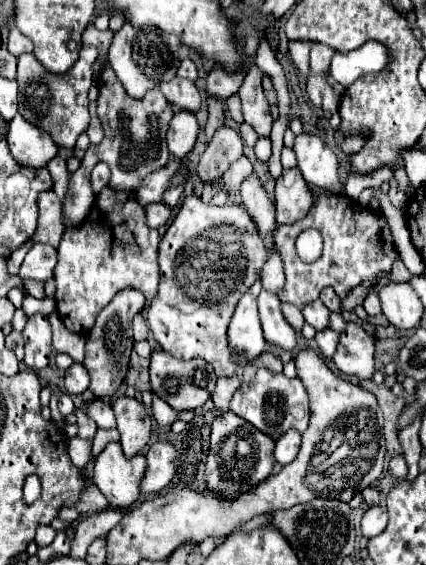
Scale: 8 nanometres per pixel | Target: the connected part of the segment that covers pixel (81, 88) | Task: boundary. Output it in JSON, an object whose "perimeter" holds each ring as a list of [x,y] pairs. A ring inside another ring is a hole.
{"perimeter":[[[82,49],[80,59],[74,63],[74,69],[70,69],[70,73],[54,75],[48,73],[34,55],[24,53],[22,57],[18,57],[18,73],[16,73],[16,81],[20,85],[18,111],[28,123],[46,129],[46,133],[50,133],[50,137],[60,149],[72,149],[78,135],[82,135],[90,123],[88,89],[92,85],[94,61],[96,61],[96,51]]]}

